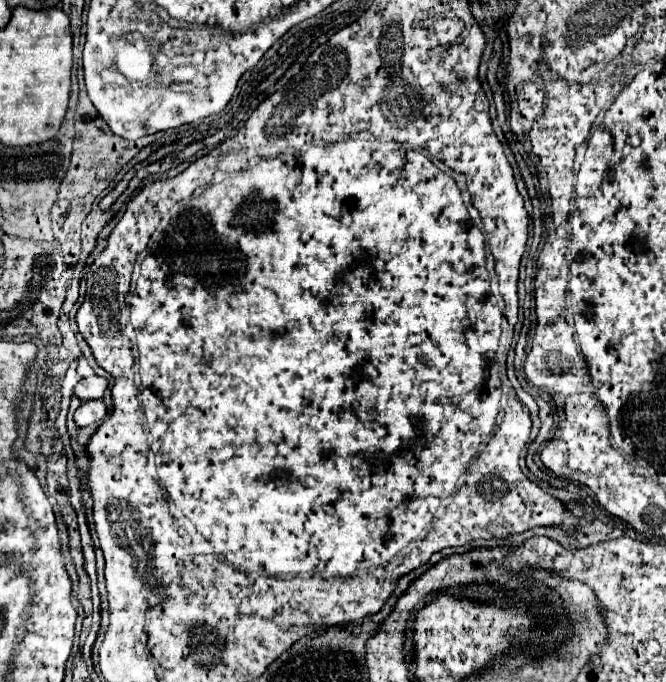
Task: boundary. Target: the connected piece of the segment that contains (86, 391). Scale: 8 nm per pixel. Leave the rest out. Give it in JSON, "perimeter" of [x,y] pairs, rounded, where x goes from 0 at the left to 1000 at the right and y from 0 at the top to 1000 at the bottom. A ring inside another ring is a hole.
{"perimeter":[[[146,548],[134,551],[134,554],[125,554],[116,566],[113,566],[113,581],[119,587],[146,587],[146,584],[155,584],[158,578],[158,569],[161,569],[161,554],[152,554]]]}

